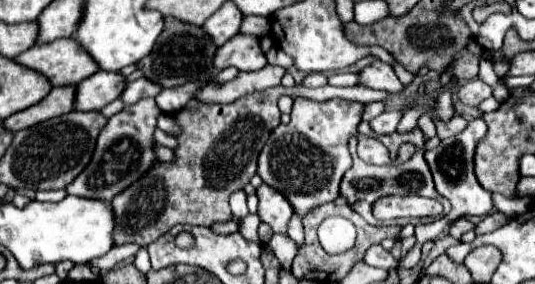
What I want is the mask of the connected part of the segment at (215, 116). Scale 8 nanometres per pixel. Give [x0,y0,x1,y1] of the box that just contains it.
[111,86,385,246]

